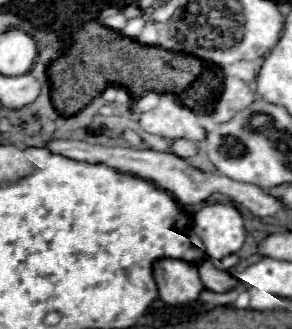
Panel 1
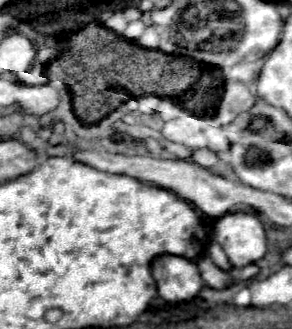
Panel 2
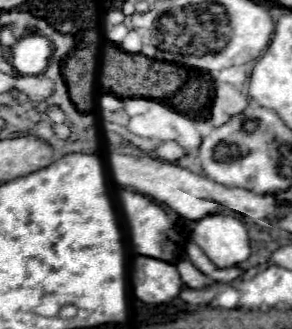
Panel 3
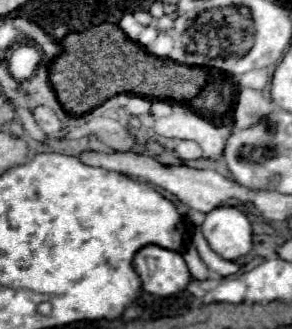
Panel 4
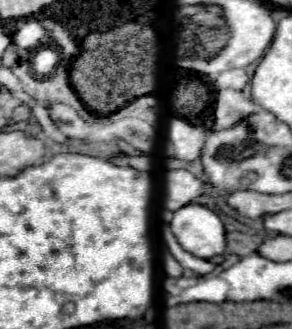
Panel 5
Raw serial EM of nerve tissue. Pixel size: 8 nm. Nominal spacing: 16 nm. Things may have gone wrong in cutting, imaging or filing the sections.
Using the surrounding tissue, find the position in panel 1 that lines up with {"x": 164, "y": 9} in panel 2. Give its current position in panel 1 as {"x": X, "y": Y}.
{"x": 164, "y": 7}

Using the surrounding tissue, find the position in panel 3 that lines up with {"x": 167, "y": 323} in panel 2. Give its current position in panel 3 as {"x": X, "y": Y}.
{"x": 145, "y": 326}

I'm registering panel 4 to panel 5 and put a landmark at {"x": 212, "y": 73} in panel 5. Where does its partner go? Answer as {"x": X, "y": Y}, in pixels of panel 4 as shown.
{"x": 238, "y": 74}

